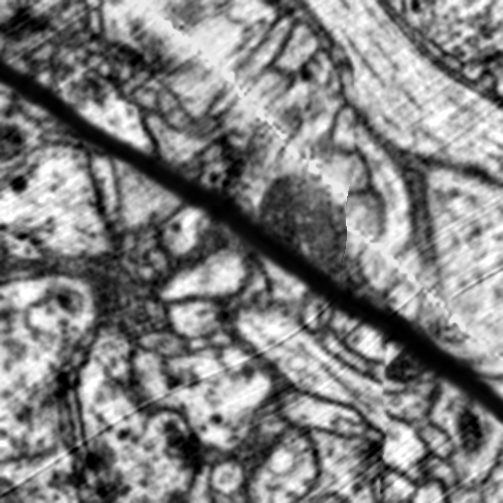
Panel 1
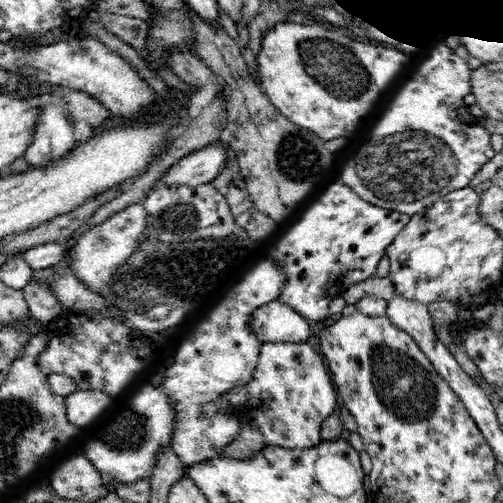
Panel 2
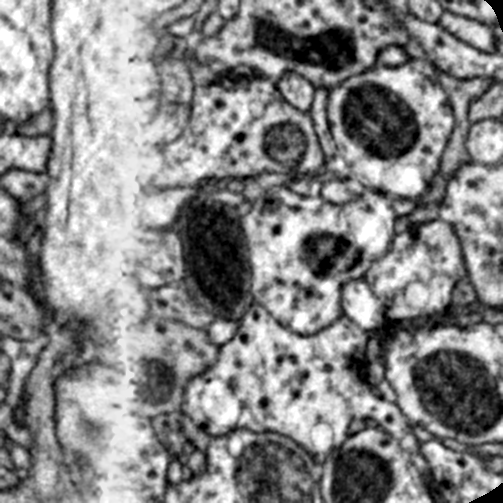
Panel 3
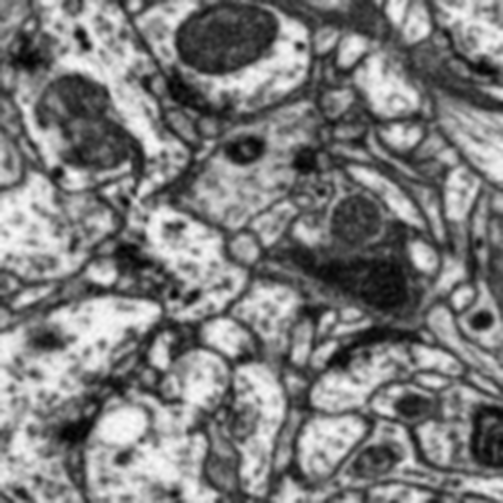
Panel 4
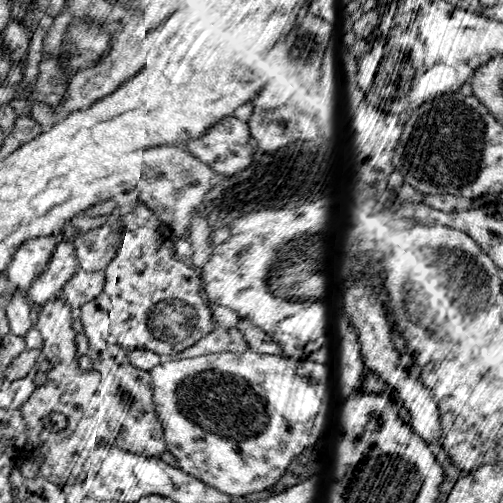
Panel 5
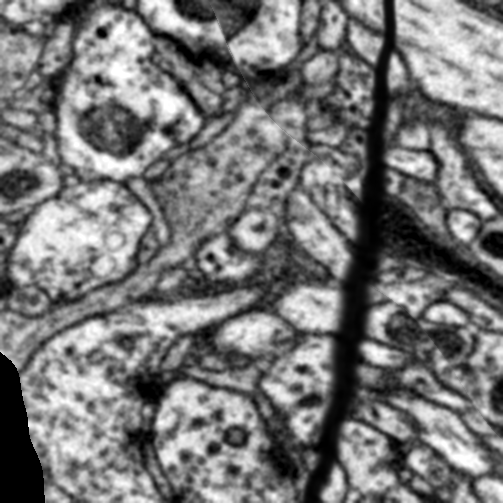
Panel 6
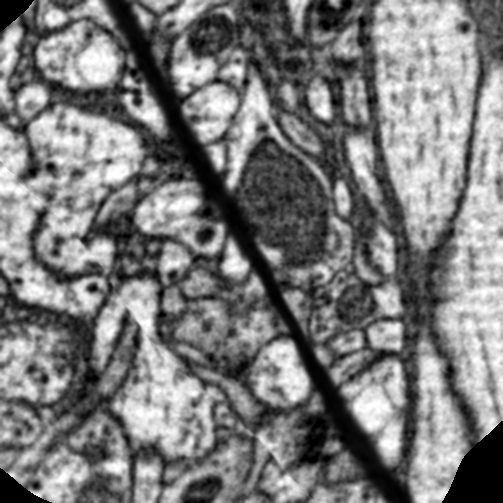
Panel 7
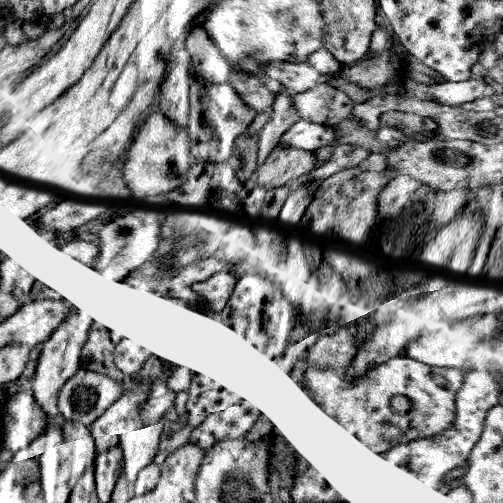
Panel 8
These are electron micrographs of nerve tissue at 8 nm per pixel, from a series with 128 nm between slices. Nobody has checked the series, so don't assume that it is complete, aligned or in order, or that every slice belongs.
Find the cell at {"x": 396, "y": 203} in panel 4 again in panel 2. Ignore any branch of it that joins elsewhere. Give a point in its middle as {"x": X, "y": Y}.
{"x": 197, "y": 169}

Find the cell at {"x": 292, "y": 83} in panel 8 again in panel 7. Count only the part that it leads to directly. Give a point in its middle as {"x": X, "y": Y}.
{"x": 340, "y": 369}

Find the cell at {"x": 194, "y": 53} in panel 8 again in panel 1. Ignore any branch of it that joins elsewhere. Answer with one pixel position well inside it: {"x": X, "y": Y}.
{"x": 303, "y": 44}

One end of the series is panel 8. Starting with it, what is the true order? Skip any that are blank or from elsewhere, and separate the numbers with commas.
8, 7, 1, 6, 4, 2, 3, 5

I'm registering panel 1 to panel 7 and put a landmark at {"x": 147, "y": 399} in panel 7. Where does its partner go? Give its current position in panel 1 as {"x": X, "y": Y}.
{"x": 59, "y": 230}

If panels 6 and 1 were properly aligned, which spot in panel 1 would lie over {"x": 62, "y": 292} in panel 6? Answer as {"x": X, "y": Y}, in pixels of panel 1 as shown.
{"x": 13, "y": 248}

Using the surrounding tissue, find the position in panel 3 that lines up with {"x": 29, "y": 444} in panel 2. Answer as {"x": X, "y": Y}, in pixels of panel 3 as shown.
{"x": 293, "y": 15}

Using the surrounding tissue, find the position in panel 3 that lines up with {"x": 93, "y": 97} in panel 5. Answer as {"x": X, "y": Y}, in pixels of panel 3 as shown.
{"x": 34, "y": 199}

